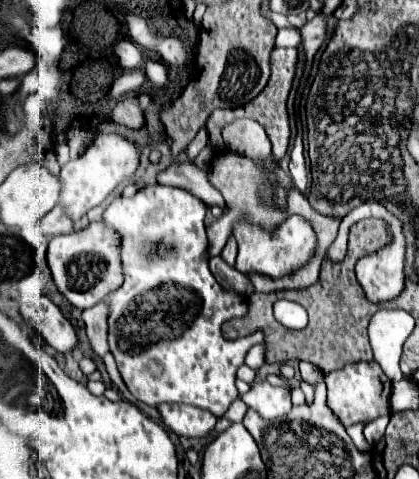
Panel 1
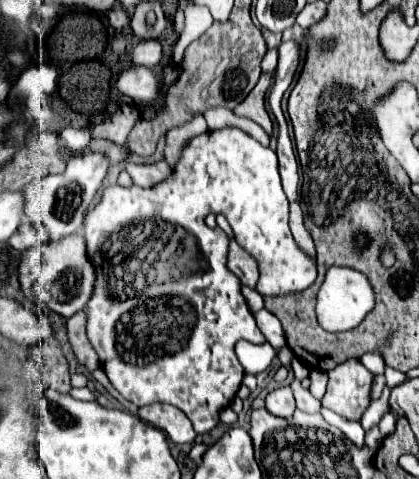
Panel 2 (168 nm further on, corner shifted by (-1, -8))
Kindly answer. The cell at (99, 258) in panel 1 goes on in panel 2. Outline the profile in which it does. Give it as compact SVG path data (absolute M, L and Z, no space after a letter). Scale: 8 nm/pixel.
M78 234L60 238L56 242L44 242L32 250L26 250L20 258L20 286L26 290L24 294L30 296L30 278L32 278L32 288L36 294L38 304L46 304L52 312L68 318L82 310L92 296L94 288L94 268L88 260L86 254L86 244L84 238Z

